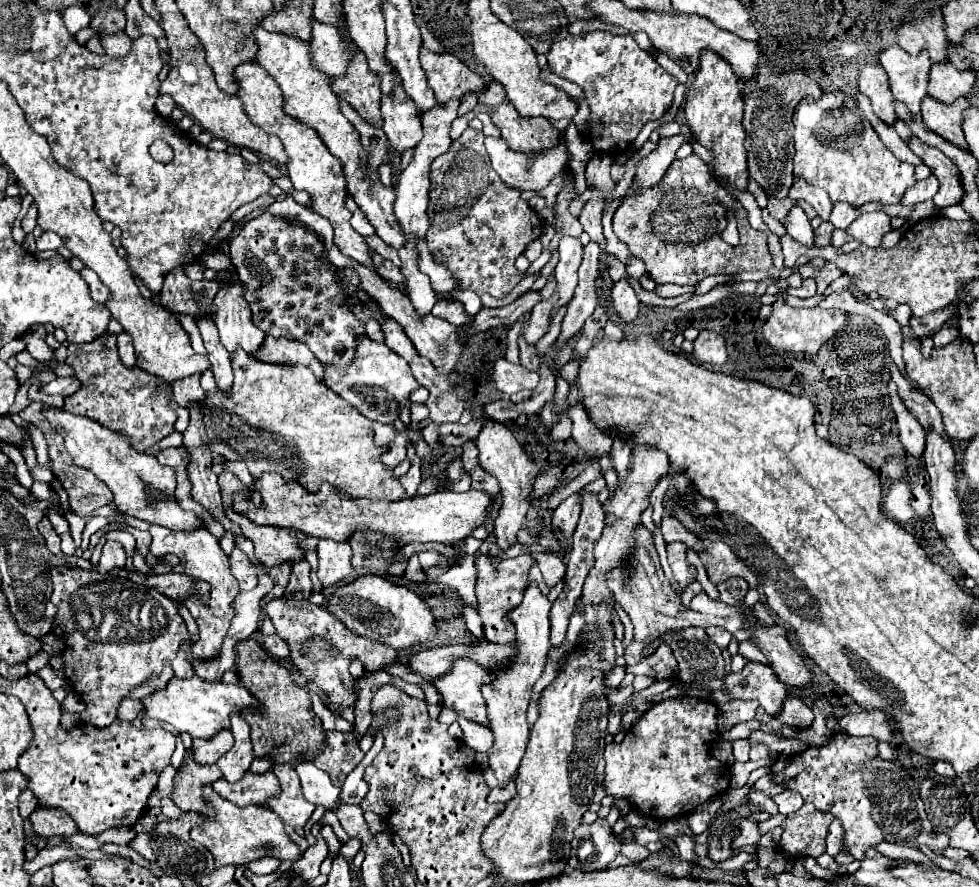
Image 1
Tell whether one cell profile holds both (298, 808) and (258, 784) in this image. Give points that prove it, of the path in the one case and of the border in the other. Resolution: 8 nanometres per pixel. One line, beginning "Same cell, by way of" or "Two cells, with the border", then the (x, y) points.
Two cells, with the border (267, 806), (269, 798), (277, 797), (281, 793), (280, 782), (279, 780), (277, 780), (277, 777), (276, 775), (274, 775), (274, 772), (271, 770)

